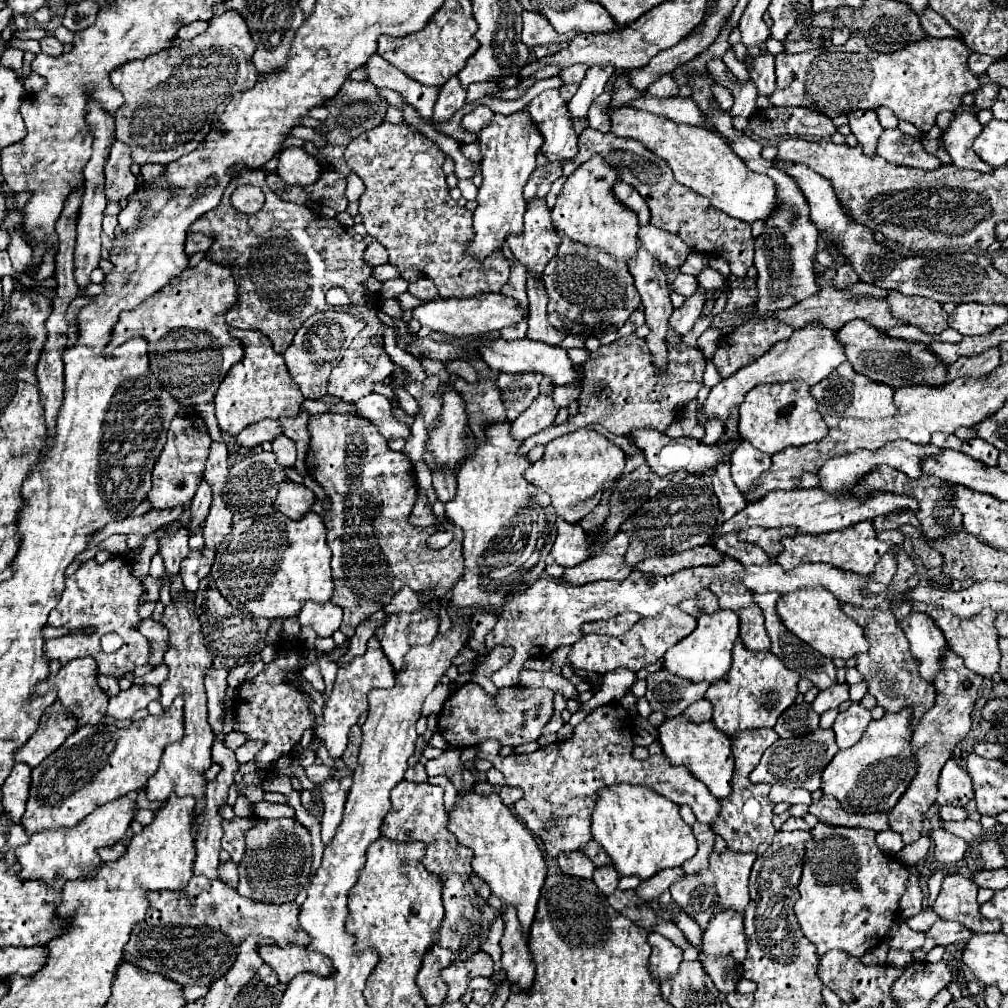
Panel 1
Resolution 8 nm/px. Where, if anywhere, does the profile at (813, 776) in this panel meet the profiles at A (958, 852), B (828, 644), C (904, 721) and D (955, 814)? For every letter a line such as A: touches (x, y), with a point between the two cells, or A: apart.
A: apart
B: apart
C: touches (826, 767)
D: apart

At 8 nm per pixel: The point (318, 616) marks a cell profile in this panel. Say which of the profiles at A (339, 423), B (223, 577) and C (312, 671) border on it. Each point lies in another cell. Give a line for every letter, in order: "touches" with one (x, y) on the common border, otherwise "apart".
A: touches (340, 608)
B: touches (314, 602)
C: apart

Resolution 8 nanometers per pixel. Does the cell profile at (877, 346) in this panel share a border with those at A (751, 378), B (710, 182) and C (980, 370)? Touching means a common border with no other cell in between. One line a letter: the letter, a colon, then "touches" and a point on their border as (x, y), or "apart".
A: touches (842, 345)
B: apart
C: touches (946, 373)

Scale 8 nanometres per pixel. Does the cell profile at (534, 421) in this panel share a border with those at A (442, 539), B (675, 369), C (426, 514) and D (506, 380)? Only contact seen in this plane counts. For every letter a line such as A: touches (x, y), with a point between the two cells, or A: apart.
A: apart
B: touches (538, 432)
C: apart
D: touches (527, 408)

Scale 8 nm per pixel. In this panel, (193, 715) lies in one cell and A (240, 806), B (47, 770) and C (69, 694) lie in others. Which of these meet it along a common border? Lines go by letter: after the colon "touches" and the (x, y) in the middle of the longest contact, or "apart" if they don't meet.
A: apart
B: touches (171, 742)
C: apart

